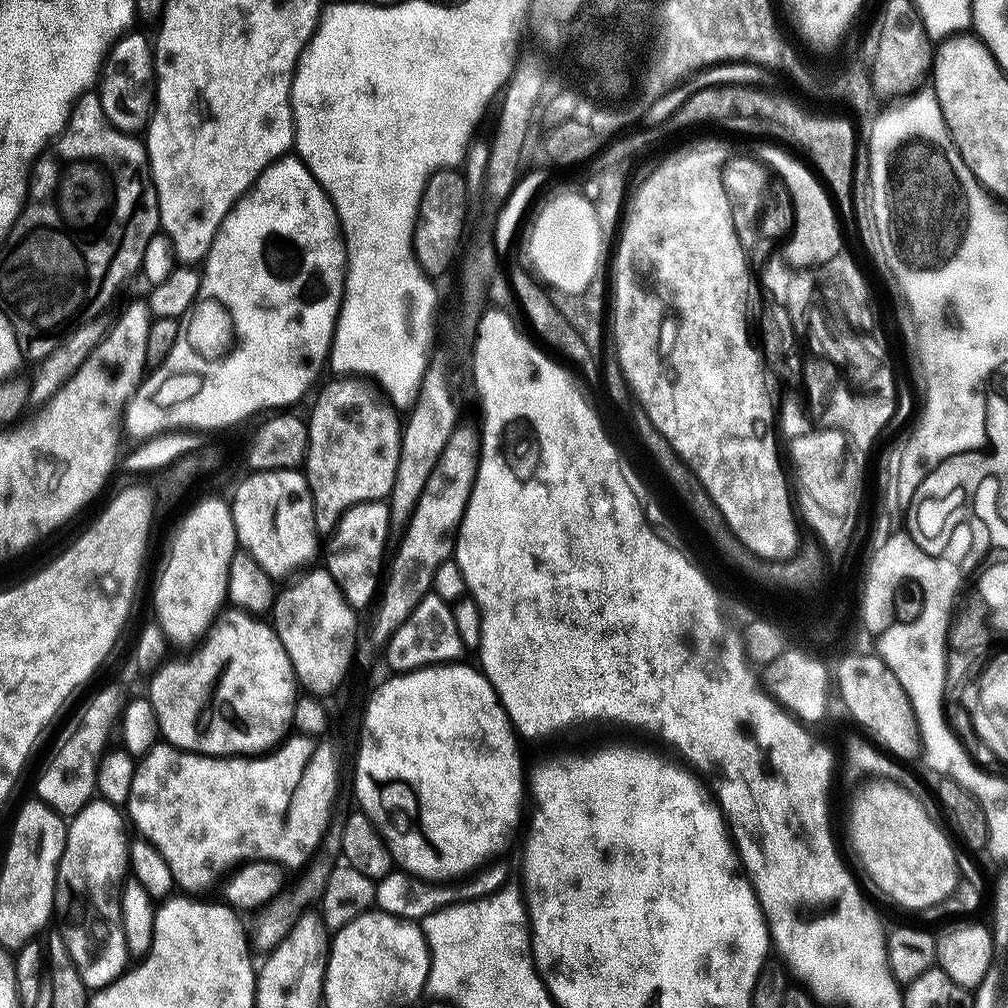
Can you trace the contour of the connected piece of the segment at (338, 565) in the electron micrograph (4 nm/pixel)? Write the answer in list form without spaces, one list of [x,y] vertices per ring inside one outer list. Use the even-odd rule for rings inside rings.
[[[371,500],[369,504],[356,504],[342,513],[335,524],[332,541],[328,544],[328,557],[322,560],[322,564],[334,582],[338,582],[338,590],[342,590],[348,605],[354,610],[361,610],[377,599],[382,584],[382,569],[386,564],[384,547],[390,537],[388,504],[378,500]]]

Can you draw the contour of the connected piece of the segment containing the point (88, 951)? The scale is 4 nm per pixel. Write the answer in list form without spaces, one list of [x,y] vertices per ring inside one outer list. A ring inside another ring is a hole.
[[[99,798],[92,799],[67,825],[66,846],[56,871],[54,916],[60,919],[58,931],[82,982],[88,990],[99,990],[113,984],[130,964],[120,909],[120,889],[130,872],[129,829],[125,813]]]

